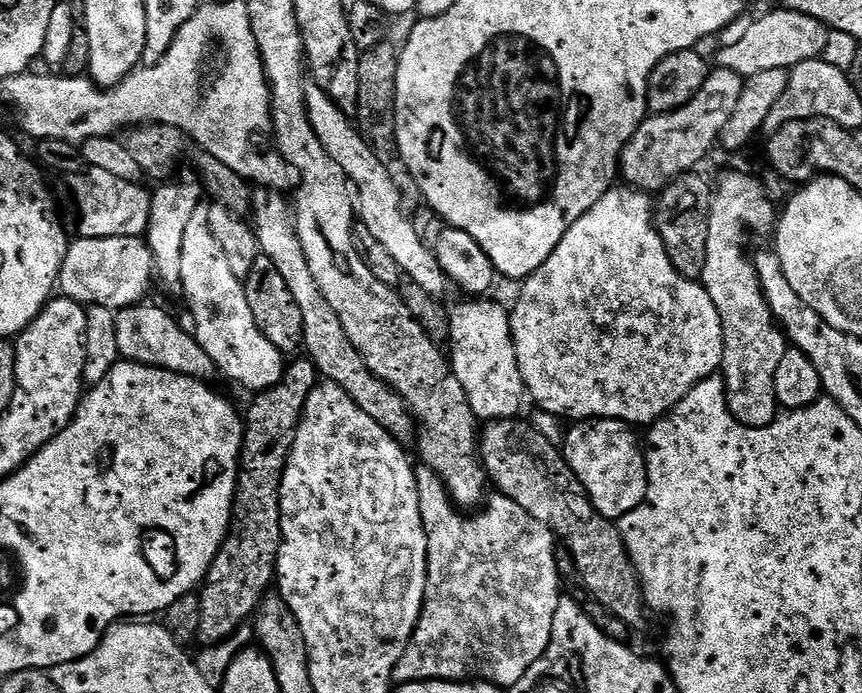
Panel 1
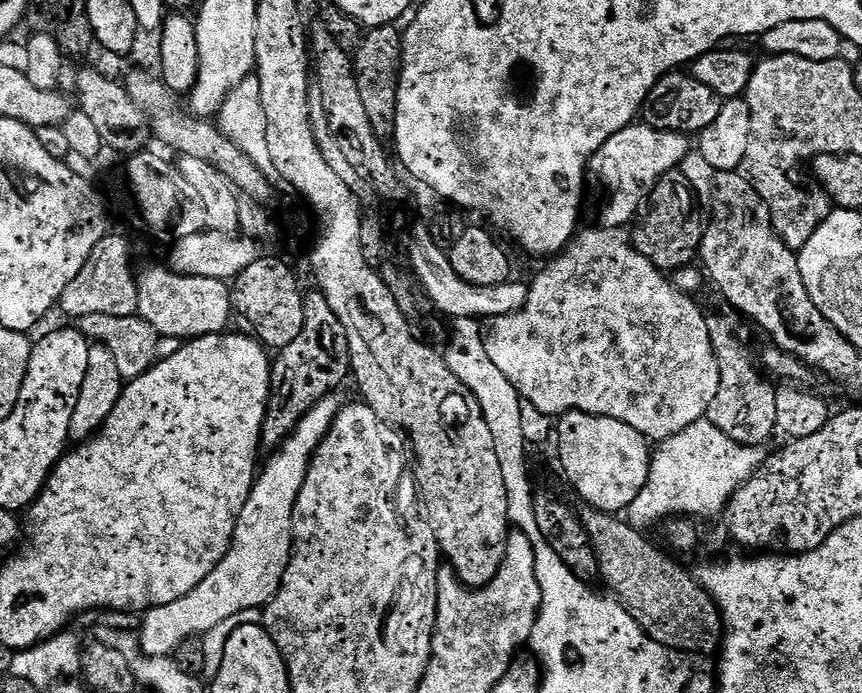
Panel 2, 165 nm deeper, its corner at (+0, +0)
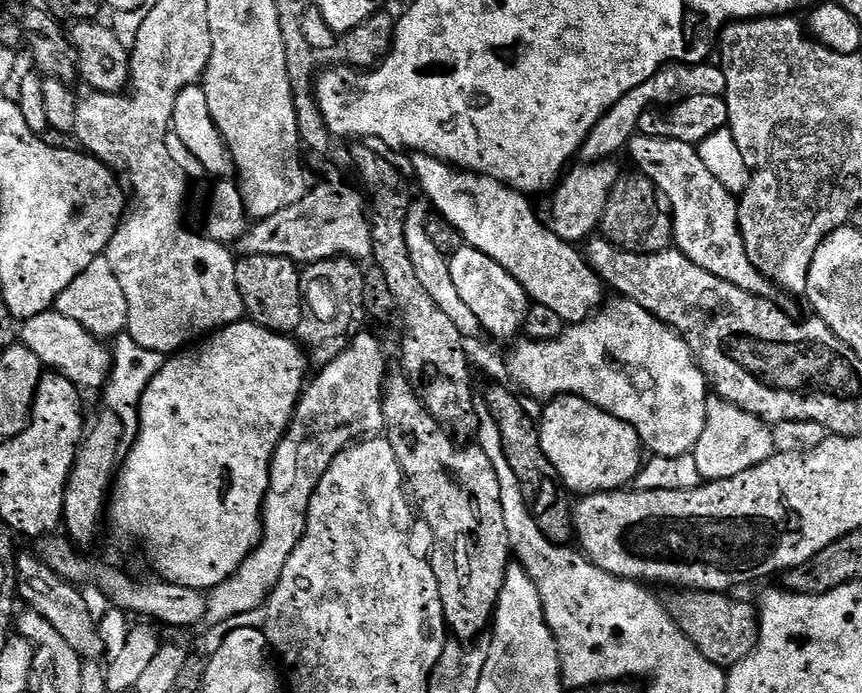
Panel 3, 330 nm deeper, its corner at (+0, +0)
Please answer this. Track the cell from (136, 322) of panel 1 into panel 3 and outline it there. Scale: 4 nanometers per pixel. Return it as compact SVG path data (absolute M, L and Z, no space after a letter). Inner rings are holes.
M49 310L34 318L23 321L19 339L34 354L38 354L40 363L45 369L65 376L71 384L81 390L87 388L103 389L104 383L112 373L113 349L108 348L103 339L90 334L86 326L74 322L74 318L66 318L61 312Z

